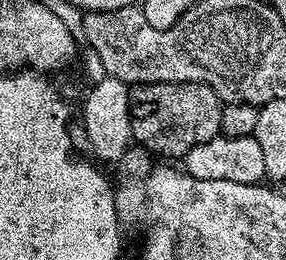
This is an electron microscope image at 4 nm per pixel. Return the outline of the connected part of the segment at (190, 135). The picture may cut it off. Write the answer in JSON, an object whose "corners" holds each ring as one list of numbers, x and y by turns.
{"corners":[[188,81,136,85,130,95,131,136,152,155,160,153,163,159,182,159,193,147,220,136,224,102,208,85]]}

